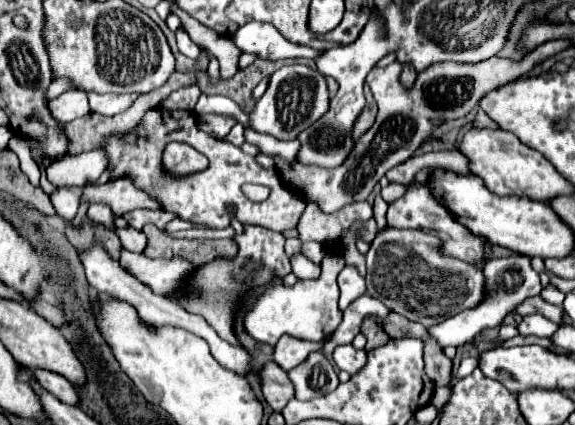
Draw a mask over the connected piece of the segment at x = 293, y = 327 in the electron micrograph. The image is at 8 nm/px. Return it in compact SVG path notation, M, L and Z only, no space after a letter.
M338 248L338 252L326 252L322 260L322 272L314 280L298 280L294 286L286 284L272 284L268 286L260 298L256 300L254 308L246 314L246 332L262 342L272 344L280 340L282 334L290 334L302 340L314 340L324 342L342 322L342 310L338 306L338 274L344 268L344 250Z

